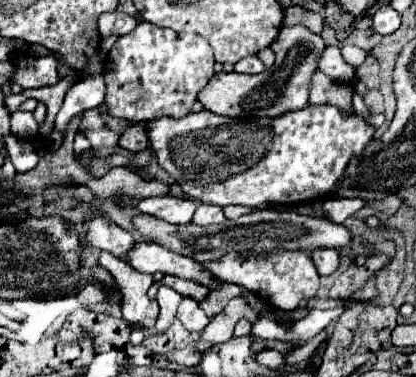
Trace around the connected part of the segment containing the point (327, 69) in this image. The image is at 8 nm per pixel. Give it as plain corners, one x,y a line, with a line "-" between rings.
326,48
318,56
318,70
328,74
330,78
338,78
340,82
354,78
354,68
344,62
340,48

